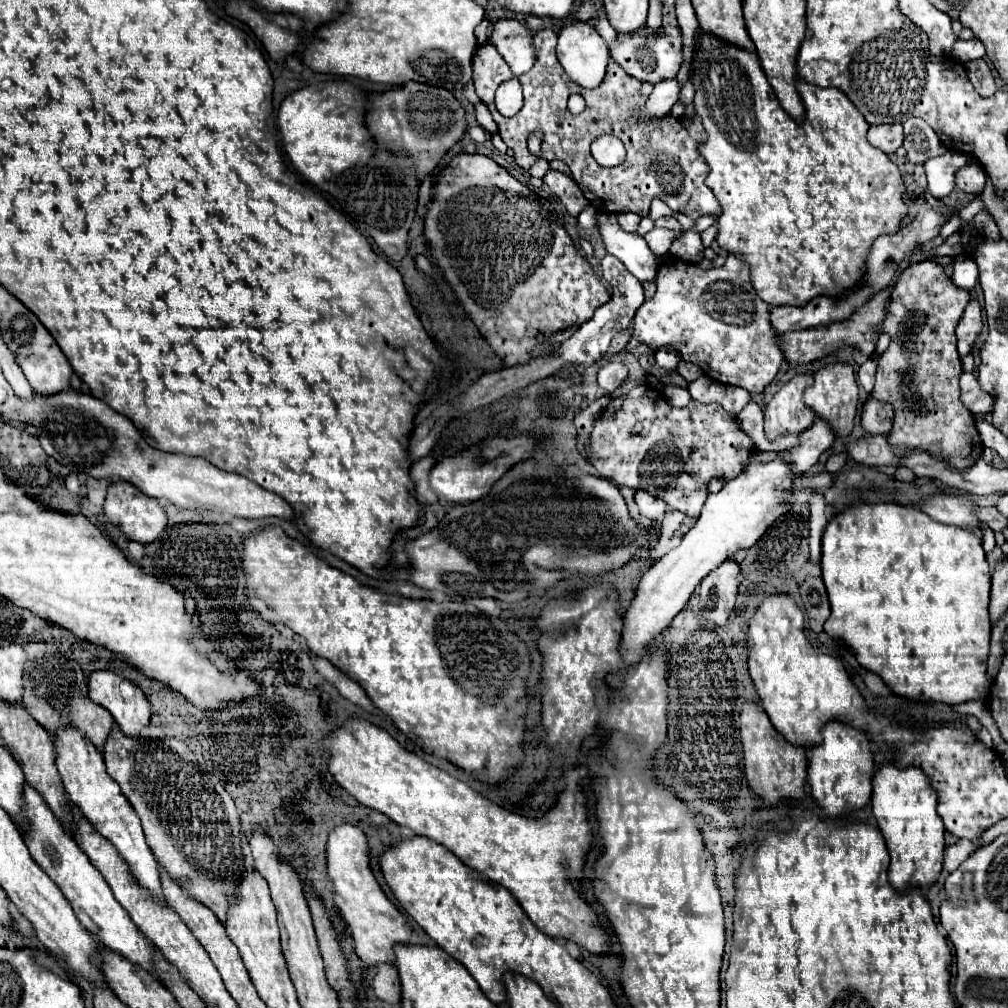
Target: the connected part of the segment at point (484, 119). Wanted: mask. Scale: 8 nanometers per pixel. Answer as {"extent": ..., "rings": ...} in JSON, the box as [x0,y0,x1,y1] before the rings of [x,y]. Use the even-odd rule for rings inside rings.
{"extent":[476,103,498,133],"rings":[[[478,103],[478,107],[476,107],[476,119],[478,119],[478,123],[480,123],[488,133],[498,133],[496,121],[492,119],[492,115],[490,115],[490,111],[488,111],[488,107],[486,107],[484,103]]]}

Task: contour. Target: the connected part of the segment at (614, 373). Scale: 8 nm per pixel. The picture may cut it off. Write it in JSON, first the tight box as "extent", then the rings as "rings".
{"extent":[598,361,628,393],"rings":[[[608,361],[598,371],[598,385],[602,389],[606,389],[608,393],[614,393],[618,387],[622,387],[622,383],[626,381],[626,377],[628,377],[628,369],[626,369],[624,363]]]}

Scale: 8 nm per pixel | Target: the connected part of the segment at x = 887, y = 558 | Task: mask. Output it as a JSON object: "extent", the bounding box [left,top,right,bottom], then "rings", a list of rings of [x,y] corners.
{"extent":[822,503,991,705],"rings":[[[862,503],[842,513],[834,515],[826,531],[822,535],[822,579],[828,591],[832,613],[824,623],[824,631],[834,637],[836,641],[844,641],[856,651],[856,661],[876,675],[898,695],[910,699],[924,699],[924,701],[938,701],[946,705],[958,705],[974,699],[986,699],[991,683],[986,677],[986,659],[990,647],[990,619],[988,619],[988,597],[990,597],[990,569],[986,561],[986,553],[982,549],[980,537],[976,537],[970,529],[960,529],[954,525],[942,525],[932,521],[924,511],[914,505],[900,505],[900,503]]]}

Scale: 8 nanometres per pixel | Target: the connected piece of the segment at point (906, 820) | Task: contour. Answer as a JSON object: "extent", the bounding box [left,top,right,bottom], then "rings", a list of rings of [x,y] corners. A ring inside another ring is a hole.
{"extent":[872,761,944,891],"rings":[[[888,761],[874,773],[872,809],[890,853],[888,881],[898,891],[926,887],[940,875],[944,855],[944,823],[942,817],[936,815],[936,807],[938,795],[920,767],[898,767],[894,761]]]}

